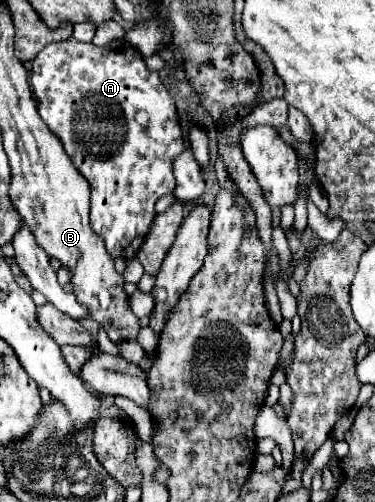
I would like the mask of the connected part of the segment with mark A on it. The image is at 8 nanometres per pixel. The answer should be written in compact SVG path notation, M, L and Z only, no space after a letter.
M71 38L47 44L35 56L31 86L37 98L39 116L63 142L67 156L91 184L93 232L103 238L111 258L135 258L155 218L155 202L175 190L173 160L185 150L175 102L159 74L147 70L143 56L127 40L113 40L113 44L101 48Z

